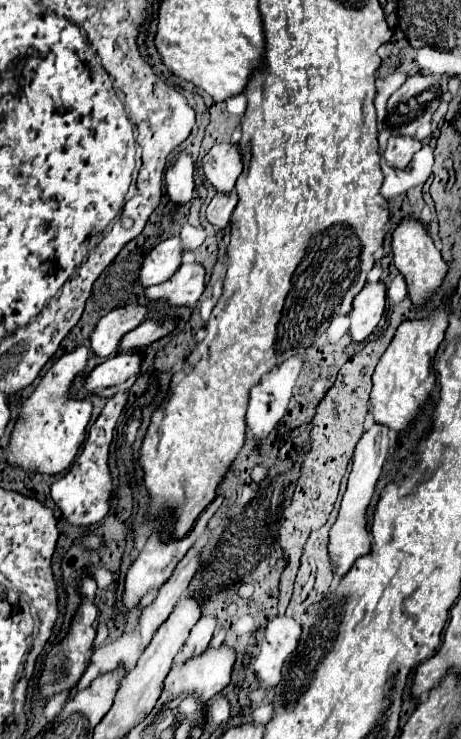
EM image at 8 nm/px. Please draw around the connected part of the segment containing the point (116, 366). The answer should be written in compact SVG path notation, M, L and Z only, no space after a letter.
M143 350L121 352L117 356L111 356L107 362L93 368L83 380L83 384L89 392L97 394L99 398L111 398L117 392L129 390L135 384L143 358Z

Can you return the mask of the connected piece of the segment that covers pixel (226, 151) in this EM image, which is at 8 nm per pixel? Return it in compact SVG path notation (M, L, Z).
M215 144L203 158L201 168L205 178L213 184L215 192L231 192L239 174L243 172L243 154L239 144Z

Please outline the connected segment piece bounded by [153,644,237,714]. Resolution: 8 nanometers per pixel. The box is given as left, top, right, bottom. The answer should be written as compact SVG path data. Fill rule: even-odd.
M221 644L221 646L211 646L211 648L207 648L203 654L195 656L195 658L183 662L183 664L175 664L173 670L169 672L167 680L165 680L163 694L161 694L161 698L159 698L159 702L157 702L157 706L155 706L155 710L153 710L153 714L163 708L163 702L173 700L173 698L177 698L177 696L183 698L185 694L195 694L195 696L197 696L199 700L203 700L203 702L205 702L205 700L211 700L211 698L215 698L215 696L219 696L219 694L231 684L231 672L233 672L235 658L237 658L235 650L229 648L229 646L225 646L225 644Z

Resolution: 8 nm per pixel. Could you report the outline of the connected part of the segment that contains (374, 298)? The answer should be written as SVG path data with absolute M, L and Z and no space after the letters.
M385 282L367 284L353 300L353 310L349 312L351 328L349 334L355 342L365 340L373 328L379 324L385 312Z

